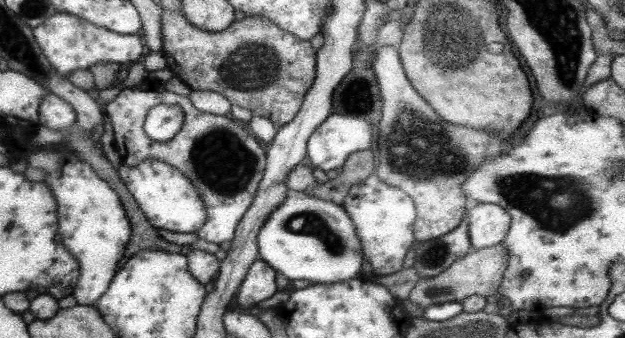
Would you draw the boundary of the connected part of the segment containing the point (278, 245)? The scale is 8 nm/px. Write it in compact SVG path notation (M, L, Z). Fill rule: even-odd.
M308 190L286 195L270 211L256 233L258 259L286 279L304 279L312 283L344 283L360 273L362 253L355 227L340 204L316 199Z

